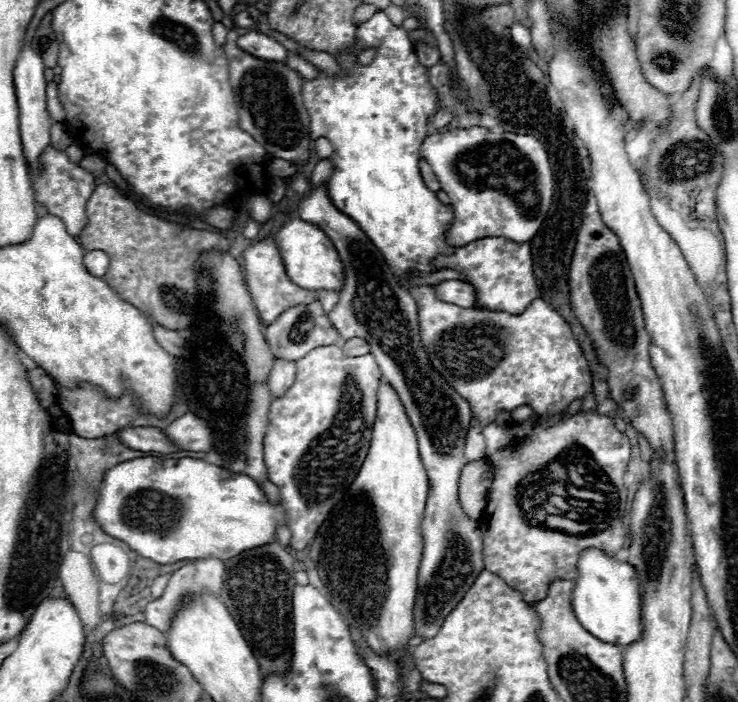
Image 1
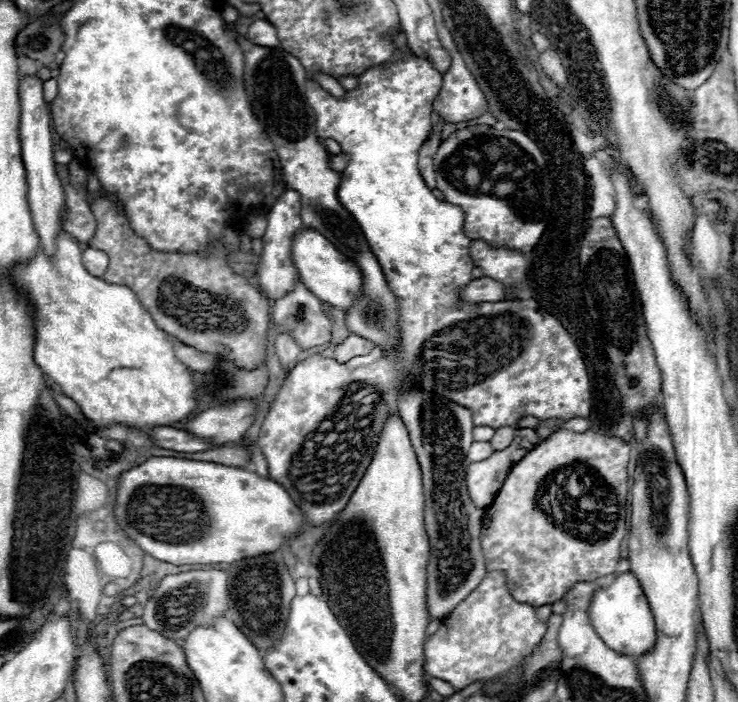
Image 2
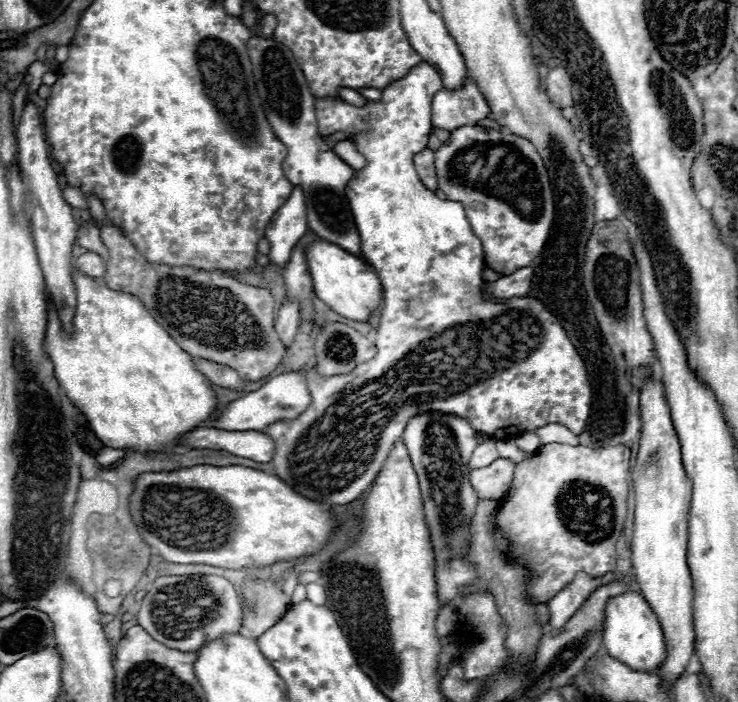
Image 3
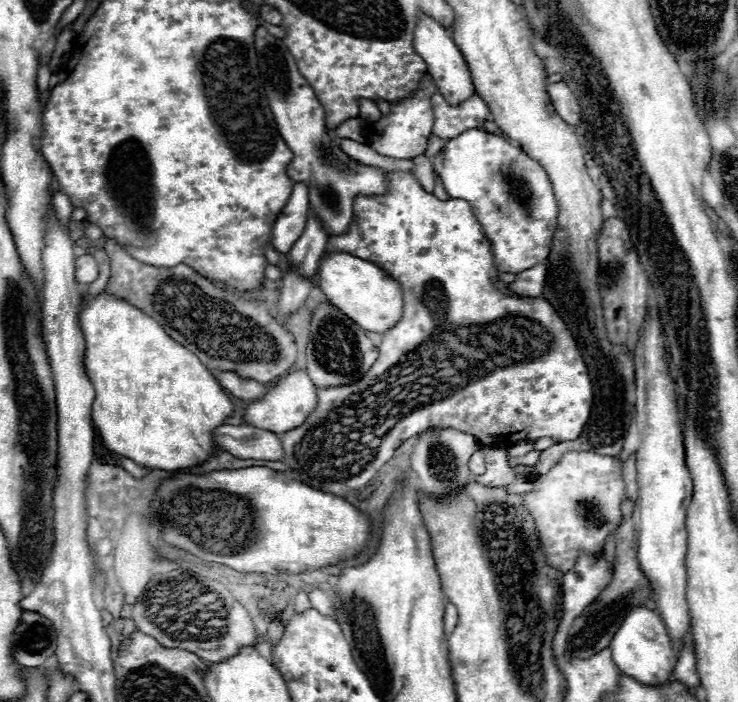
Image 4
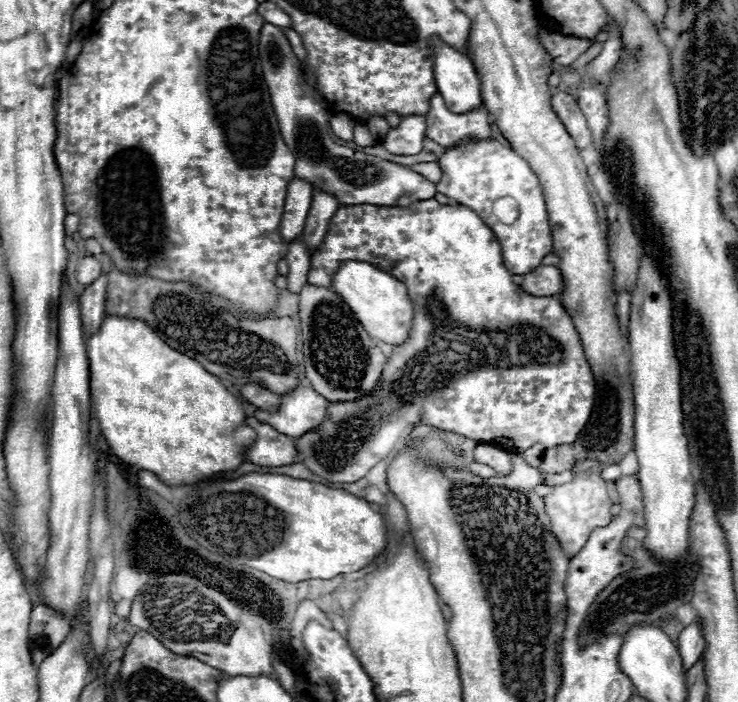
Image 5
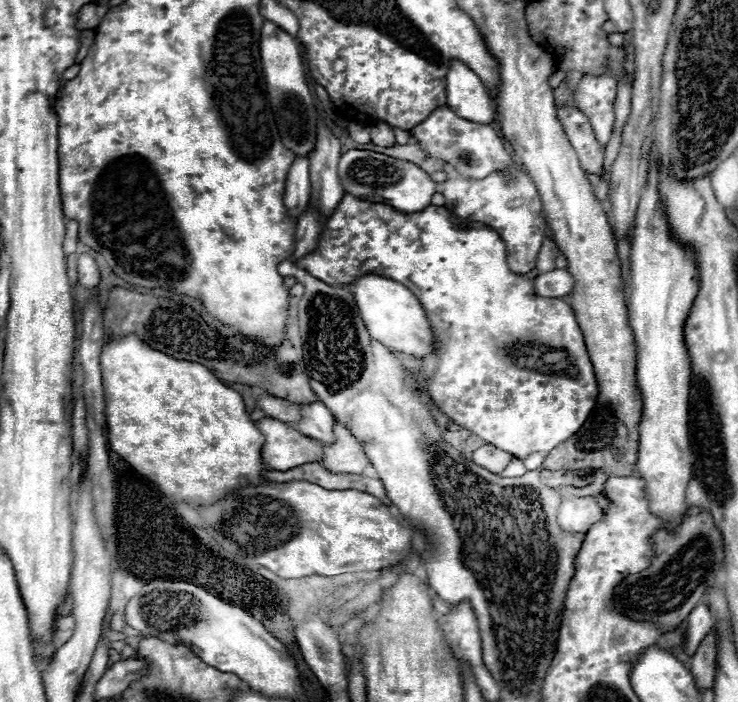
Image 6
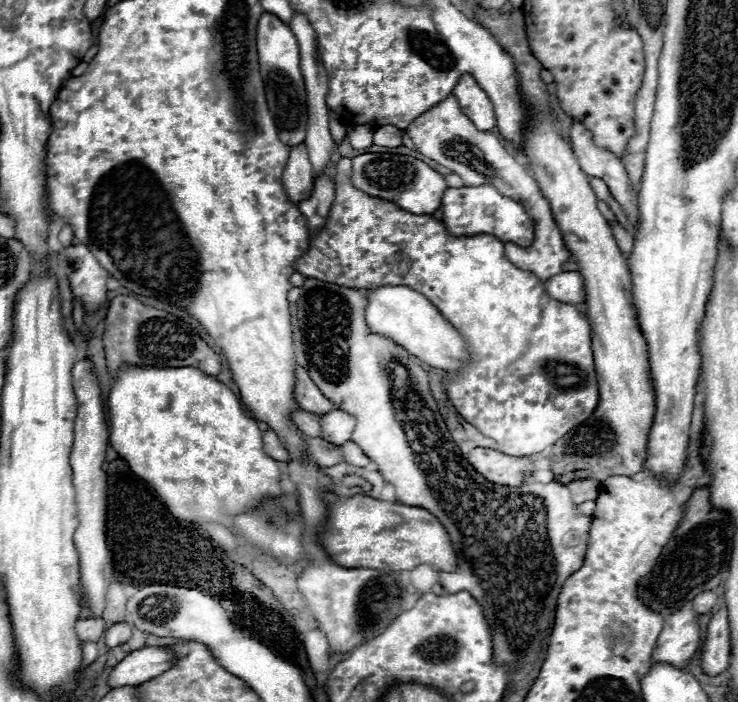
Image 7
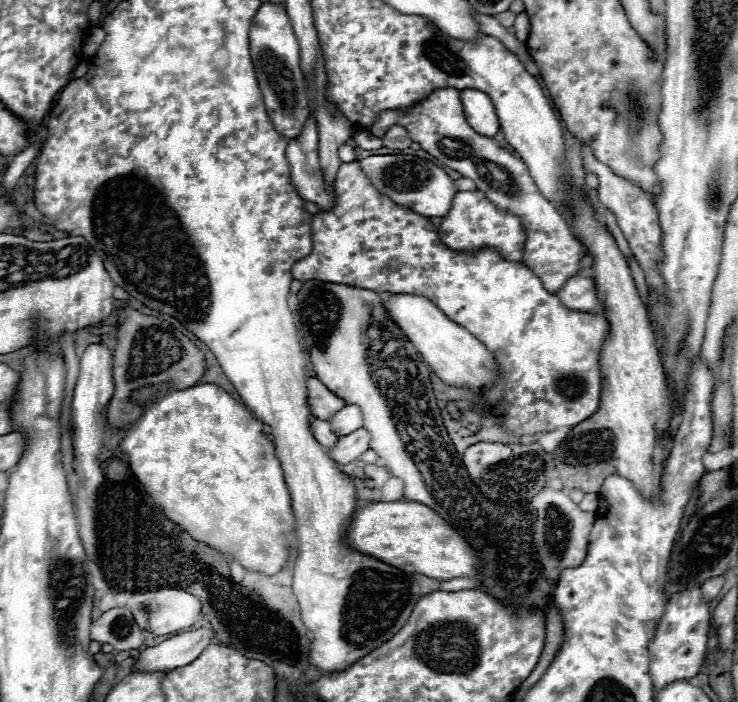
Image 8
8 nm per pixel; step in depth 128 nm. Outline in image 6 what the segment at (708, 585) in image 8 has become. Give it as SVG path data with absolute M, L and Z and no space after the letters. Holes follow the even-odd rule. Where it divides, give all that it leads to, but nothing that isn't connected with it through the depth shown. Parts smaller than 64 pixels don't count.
M702 602L686 618L686 634L684 634L684 642L682 642L682 648L686 650L686 654L692 656L712 628L714 628L714 618L712 618L708 606Z

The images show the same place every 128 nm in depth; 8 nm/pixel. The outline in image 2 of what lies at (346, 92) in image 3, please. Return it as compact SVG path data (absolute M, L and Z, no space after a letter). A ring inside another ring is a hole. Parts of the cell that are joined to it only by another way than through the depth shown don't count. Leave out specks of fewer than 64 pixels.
M316 72L316 74L312 74L312 80L314 82L318 82L324 90L328 90L330 94L334 94L334 96L344 96L344 88L338 84L338 80L336 78L332 78L332 76L328 76L328 74L324 74L324 72Z

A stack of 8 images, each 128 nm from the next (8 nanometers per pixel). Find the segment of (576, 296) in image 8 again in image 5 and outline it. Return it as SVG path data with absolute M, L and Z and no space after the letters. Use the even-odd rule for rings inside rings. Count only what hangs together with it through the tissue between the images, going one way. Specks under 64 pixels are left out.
M538 266L524 276L520 286L532 296L554 296L558 290L562 290L562 276L558 274L556 266Z

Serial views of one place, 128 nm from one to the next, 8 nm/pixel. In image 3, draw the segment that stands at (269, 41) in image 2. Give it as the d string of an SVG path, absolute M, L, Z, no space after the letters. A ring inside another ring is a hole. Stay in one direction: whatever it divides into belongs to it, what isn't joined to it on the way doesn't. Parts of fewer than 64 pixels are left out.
M266 14L266 16L262 16L262 20L260 20L258 34L260 34L262 38L272 38L274 28L276 28L276 18L274 18L272 14Z

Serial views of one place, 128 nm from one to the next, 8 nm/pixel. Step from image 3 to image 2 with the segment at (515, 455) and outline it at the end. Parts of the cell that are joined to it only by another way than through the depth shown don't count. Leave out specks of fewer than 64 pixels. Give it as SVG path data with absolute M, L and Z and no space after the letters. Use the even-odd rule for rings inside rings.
M502 426L502 428L496 430L496 434L494 434L494 438L490 440L490 444L492 444L496 450L506 450L506 448L512 444L512 440L514 440L514 432L516 432L516 428L512 428L512 426Z

